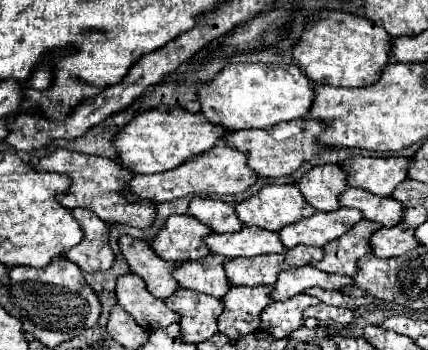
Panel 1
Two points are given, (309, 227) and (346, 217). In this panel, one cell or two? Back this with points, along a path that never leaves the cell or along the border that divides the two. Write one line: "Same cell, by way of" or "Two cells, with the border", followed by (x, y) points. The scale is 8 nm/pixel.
Same cell, by way of (328, 220)

